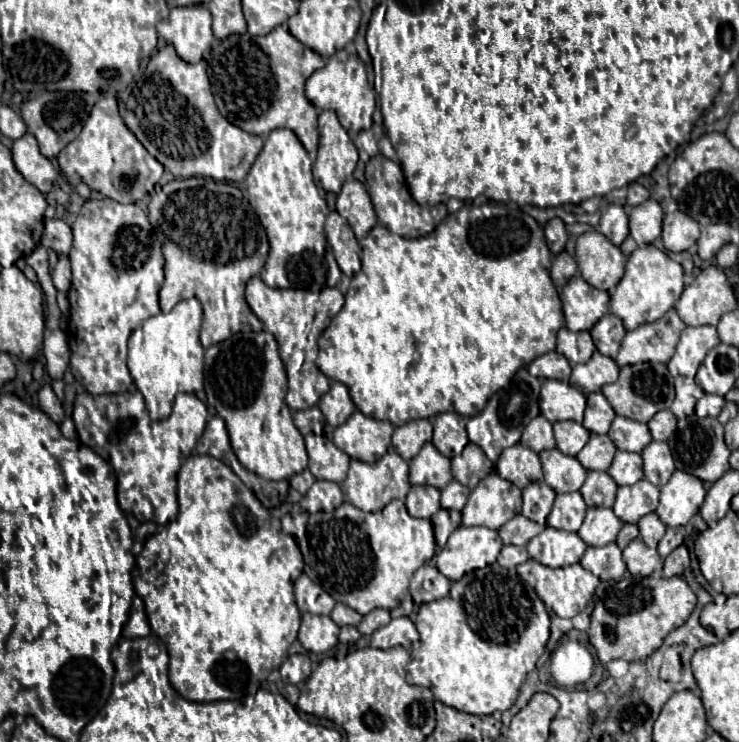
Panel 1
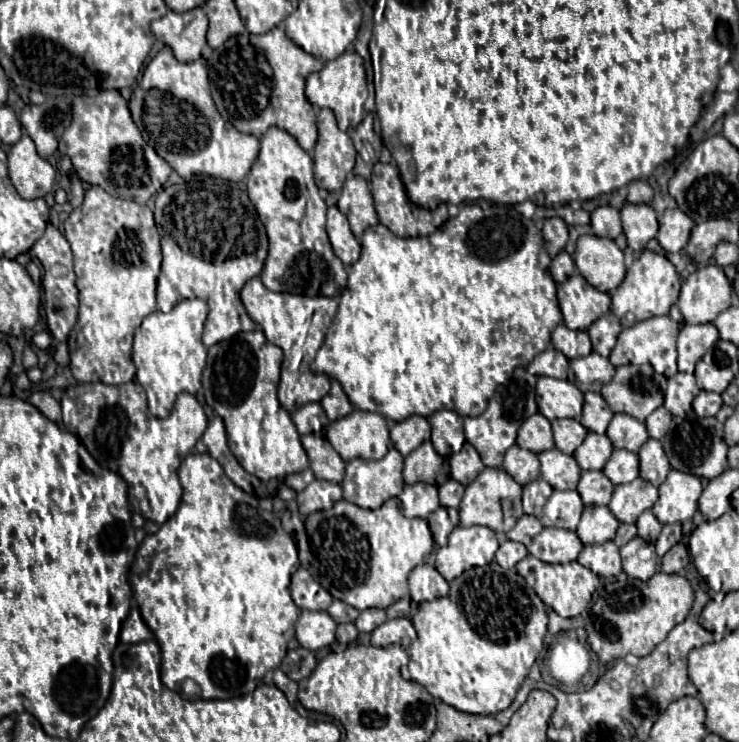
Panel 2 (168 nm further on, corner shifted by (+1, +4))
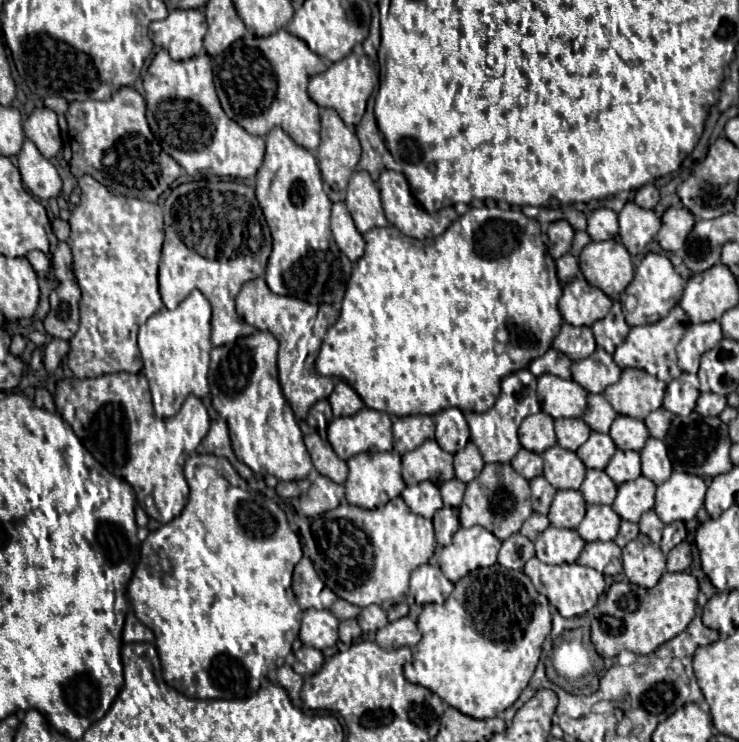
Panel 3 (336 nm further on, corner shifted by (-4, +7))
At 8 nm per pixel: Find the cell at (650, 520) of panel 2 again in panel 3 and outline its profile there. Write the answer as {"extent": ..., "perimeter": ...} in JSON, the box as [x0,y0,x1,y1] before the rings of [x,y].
{"extent":[638,510,664,544],"perimeter":[[[654,510],[644,512],[644,516],[640,518],[638,526],[640,526],[640,532],[642,532],[642,534],[646,534],[650,540],[656,540],[656,544],[660,542],[664,524],[662,524],[662,520],[656,516],[656,512],[654,512]]]}

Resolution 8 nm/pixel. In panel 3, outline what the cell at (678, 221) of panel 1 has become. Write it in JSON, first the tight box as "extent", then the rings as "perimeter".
{"extent":[656,208,694,252],"perimeter":[[[668,208],[662,214],[662,228],[656,234],[656,240],[662,250],[676,252],[684,246],[688,232],[694,226],[694,216],[686,208]]]}

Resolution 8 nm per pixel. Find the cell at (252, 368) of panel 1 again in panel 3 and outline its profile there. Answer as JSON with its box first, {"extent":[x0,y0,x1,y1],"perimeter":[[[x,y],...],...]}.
{"extent":[210,332,312,480],"perimeter":[[[254,332],[244,336],[232,344],[220,346],[212,350],[210,360],[210,396],[212,406],[216,412],[228,422],[232,448],[238,460],[242,460],[252,472],[256,474],[272,474],[278,480],[304,480],[312,470],[310,454],[304,446],[300,426],[292,414],[292,408],[284,400],[280,382],[278,382],[278,368],[276,368],[276,354],[278,354],[278,340],[270,332]]]}

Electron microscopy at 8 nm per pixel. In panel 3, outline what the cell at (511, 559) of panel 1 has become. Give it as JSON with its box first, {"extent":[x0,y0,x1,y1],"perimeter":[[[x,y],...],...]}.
{"extent":[498,534,534,570],"perimeter":[[[512,534],[502,542],[502,548],[498,552],[498,564],[504,568],[522,570],[532,556],[534,556],[534,544],[522,534]]]}

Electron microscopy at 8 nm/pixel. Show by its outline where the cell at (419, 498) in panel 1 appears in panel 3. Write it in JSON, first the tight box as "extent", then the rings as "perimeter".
{"extent":[402,482,442,518],"perimeter":[[[420,482],[416,486],[406,486],[402,492],[402,498],[414,514],[420,514],[424,518],[432,518],[434,512],[442,508],[440,490],[432,482]]]}

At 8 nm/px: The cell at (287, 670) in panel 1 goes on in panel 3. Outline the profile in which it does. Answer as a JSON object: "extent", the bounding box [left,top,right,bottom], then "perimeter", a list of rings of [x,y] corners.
{"extent":[292,646,324,676],"perimeter":[[[302,646],[298,652],[294,652],[294,656],[296,656],[296,662],[292,664],[292,668],[302,676],[318,672],[322,666],[322,660],[324,660],[320,650],[308,648],[308,646]]]}

